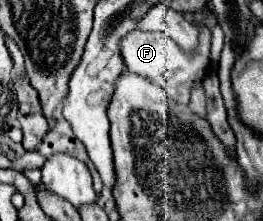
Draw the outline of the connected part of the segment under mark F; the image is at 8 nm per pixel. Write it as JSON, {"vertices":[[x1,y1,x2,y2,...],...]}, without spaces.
{"vertices":[[199,28,199,52,194,51,190,54,184,54,180,48,176,48,176,42,160,32,144,32,144,30,134,30,130,32,120,48,122,56,126,62,126,68,132,74,138,76,148,76,154,84,158,84,168,98,172,98,178,104,188,104,190,98,190,88,194,82,204,80,207,69,211,64,210,44,212,34,207,28]]}

